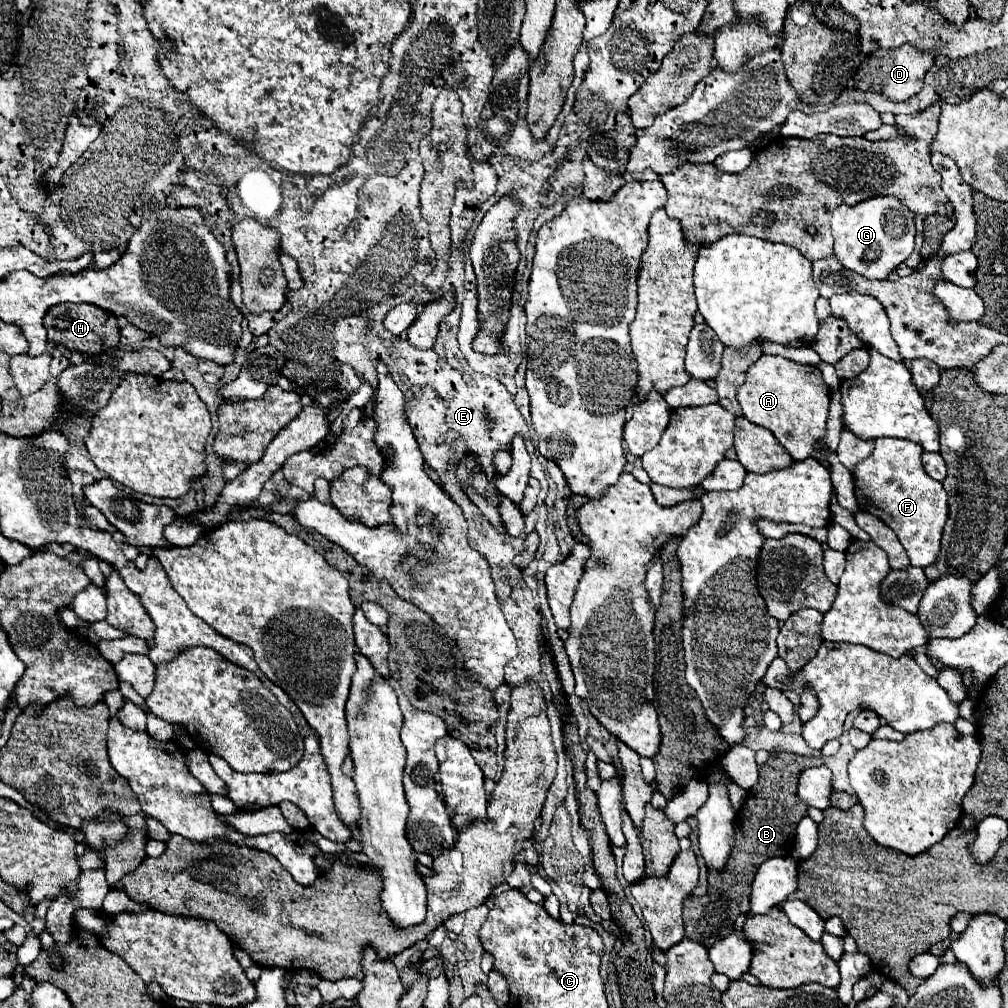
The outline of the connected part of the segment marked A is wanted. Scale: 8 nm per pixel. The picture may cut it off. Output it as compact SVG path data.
M760 356L748 368L746 380L738 388L738 402L744 418L768 428L794 460L814 456L816 442L824 440L830 388L816 366L796 364L782 356Z

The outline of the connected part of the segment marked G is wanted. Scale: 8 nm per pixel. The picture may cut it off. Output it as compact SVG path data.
M894 196L868 198L856 206L838 206L832 214L834 256L838 262L868 280L886 280L914 250L914 214Z

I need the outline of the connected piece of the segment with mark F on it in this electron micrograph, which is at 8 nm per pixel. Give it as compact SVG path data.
M878 438L874 452L854 470L856 498L860 510L866 510L890 526L904 546L910 566L926 568L940 550L942 526L946 522L946 492L942 484L928 478L922 468L920 446L912 440Z

